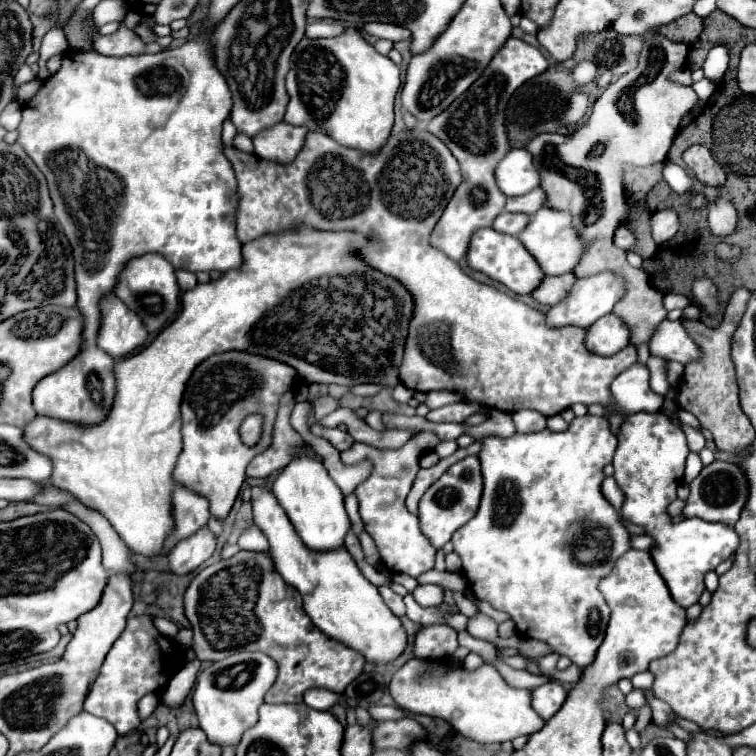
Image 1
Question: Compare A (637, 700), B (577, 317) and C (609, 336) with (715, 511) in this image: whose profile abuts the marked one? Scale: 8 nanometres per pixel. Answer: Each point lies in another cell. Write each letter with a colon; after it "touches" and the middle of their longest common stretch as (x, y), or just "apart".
A: apart
B: apart
C: apart

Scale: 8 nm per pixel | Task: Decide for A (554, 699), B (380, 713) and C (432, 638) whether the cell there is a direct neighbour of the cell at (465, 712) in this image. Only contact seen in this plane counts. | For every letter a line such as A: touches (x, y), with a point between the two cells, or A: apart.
A: touches (534, 708)
B: touches (400, 708)
C: touches (430, 659)

